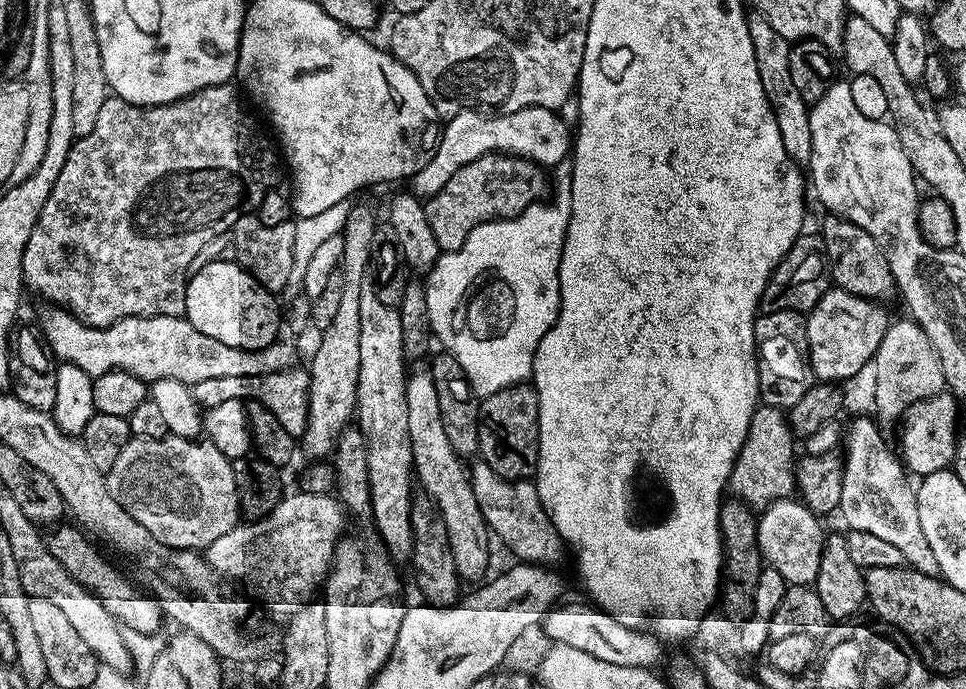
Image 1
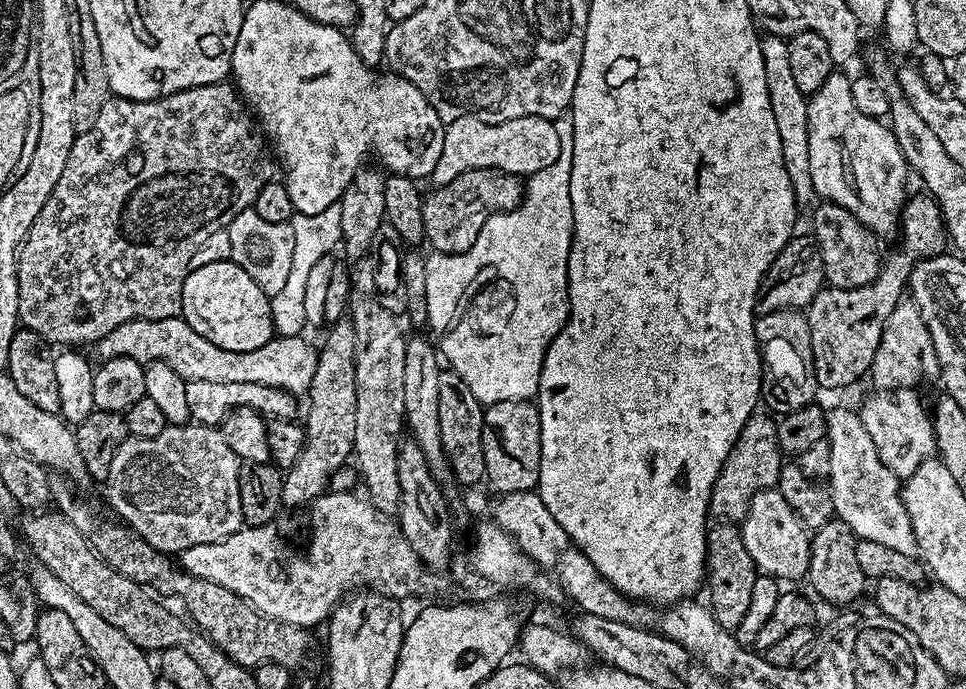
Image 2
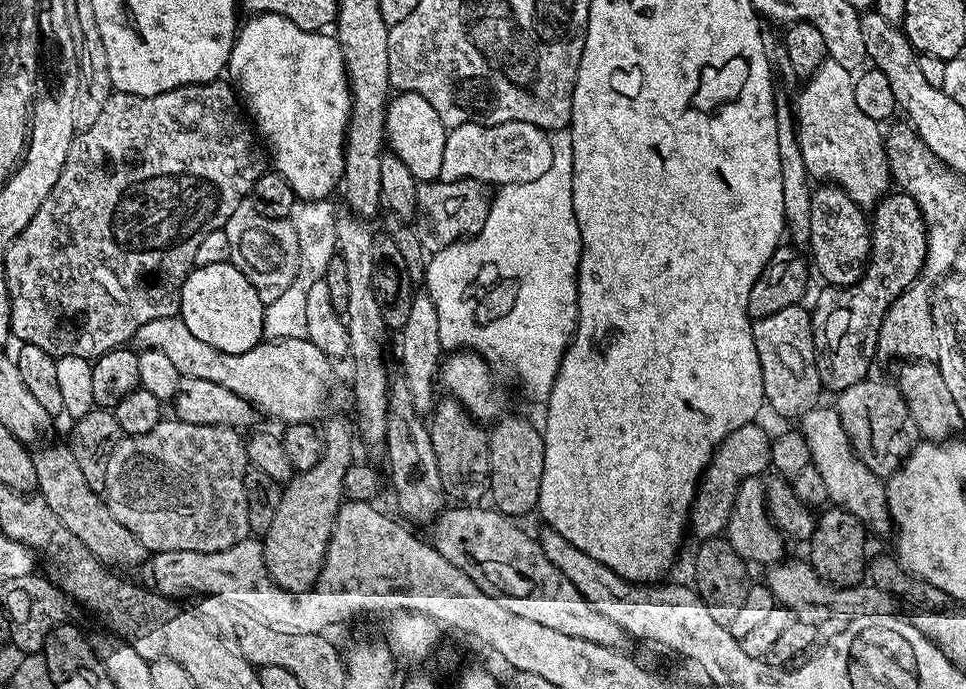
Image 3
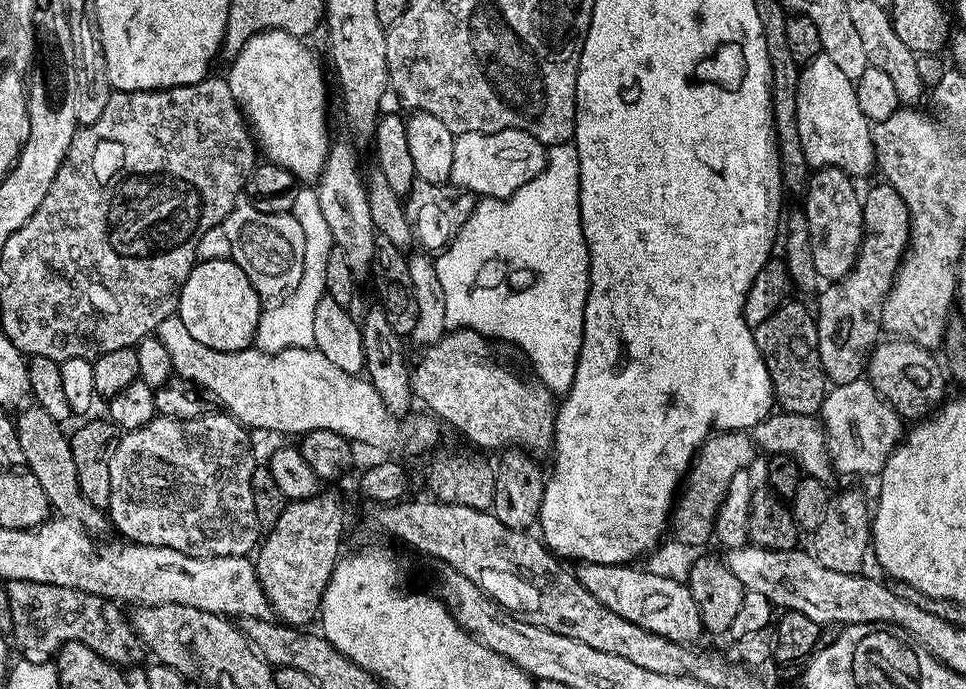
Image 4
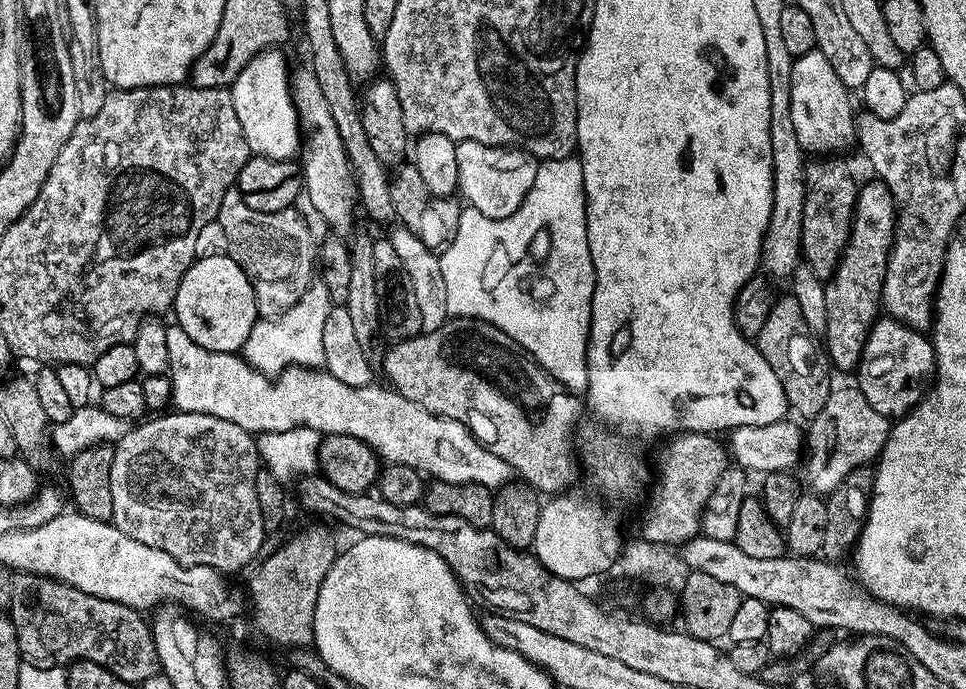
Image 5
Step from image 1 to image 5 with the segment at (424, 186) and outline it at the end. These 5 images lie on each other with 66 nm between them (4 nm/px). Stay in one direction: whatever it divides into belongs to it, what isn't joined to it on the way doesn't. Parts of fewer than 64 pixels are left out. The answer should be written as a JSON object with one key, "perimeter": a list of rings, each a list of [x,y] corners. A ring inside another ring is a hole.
{"perimeter":[[[461,140],[456,146],[458,158],[458,192],[471,207],[477,208],[488,218],[501,220],[510,218],[518,206],[528,197],[530,186],[534,186],[534,174],[538,174],[536,157],[519,146],[495,148],[482,142]]]}

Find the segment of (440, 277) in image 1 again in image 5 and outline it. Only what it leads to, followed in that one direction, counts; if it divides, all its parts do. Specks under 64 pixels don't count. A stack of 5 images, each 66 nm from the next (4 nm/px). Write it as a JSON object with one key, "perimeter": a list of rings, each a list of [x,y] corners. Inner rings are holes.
{"perimeter":[[[575,155],[557,160],[541,160],[538,163],[538,174],[534,174],[534,186],[530,186],[528,197],[510,214],[510,218],[495,220],[482,214],[477,208],[468,206],[461,211],[458,230],[452,241],[439,253],[443,281],[446,282],[447,309],[449,317],[465,316],[471,320],[481,320],[487,324],[493,324],[498,330],[502,330],[521,350],[540,367],[545,368],[563,388],[573,394],[580,394],[588,386],[588,335],[590,334],[590,310],[594,298],[594,262],[590,258],[590,242],[586,234],[586,198],[584,197],[584,179],[582,178],[582,166]],[[532,248],[540,252],[540,248],[548,248],[548,264],[544,264],[544,272],[540,268],[532,268],[528,264],[528,256],[532,256]]]}

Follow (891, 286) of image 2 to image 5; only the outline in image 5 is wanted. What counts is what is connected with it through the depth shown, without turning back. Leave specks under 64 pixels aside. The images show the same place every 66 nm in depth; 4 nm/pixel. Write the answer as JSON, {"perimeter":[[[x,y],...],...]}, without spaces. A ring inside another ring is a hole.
{"perimeter":[[[871,179],[859,185],[856,207],[852,210],[852,235],[840,256],[836,273],[824,285],[826,330],[822,334],[822,344],[831,367],[837,373],[851,373],[860,363],[862,350],[882,308],[888,255],[892,249],[892,240],[896,237],[894,198],[882,181]]]}

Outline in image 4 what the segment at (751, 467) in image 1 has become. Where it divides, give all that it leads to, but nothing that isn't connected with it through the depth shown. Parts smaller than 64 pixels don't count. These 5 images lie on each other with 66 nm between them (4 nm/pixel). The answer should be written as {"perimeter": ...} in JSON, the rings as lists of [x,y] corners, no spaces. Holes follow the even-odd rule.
{"perimeter":[[[737,430],[734,432],[717,432],[705,440],[703,446],[696,451],[696,459],[692,462],[692,467],[688,469],[687,476],[682,481],[682,487],[677,495],[675,505],[670,517],[670,532],[678,542],[684,542],[689,546],[703,549],[707,540],[713,539],[716,531],[716,515],[722,506],[722,502],[728,493],[730,482],[734,474],[745,471],[748,463],[758,456],[758,449],[752,442],[751,435],[747,431]]]}

